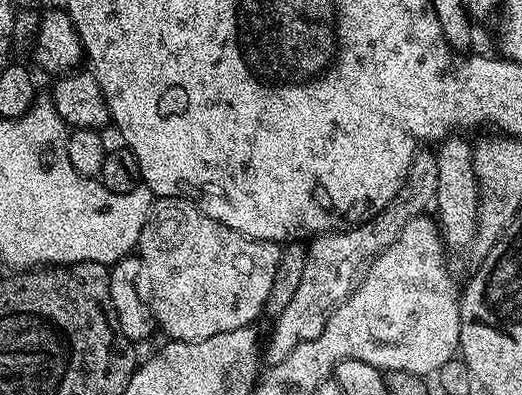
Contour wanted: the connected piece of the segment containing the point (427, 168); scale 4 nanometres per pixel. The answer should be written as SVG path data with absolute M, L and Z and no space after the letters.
M431 150L416 154L408 170L406 181L395 199L374 219L350 227L346 231L333 231L317 235L307 244L306 269L290 305L275 316L272 336L268 339L269 364L281 363L302 341L318 337L324 328L324 318L343 301L356 286L368 264L392 244L394 237L404 228L404 223L416 215L423 215L436 202L438 189L438 161Z

